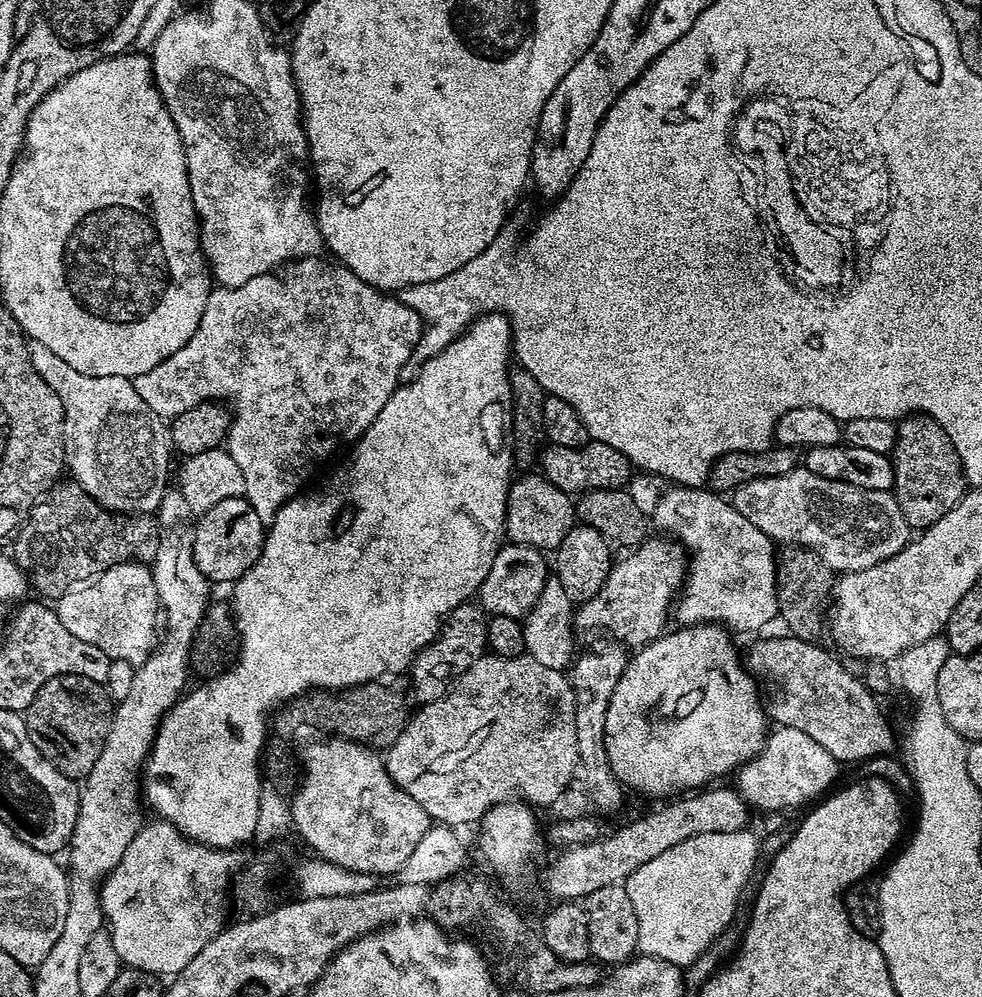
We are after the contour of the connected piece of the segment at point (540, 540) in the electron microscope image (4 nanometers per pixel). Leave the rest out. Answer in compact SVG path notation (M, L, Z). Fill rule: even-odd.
M543 474L520 476L507 486L508 503L504 509L503 535L511 543L527 544L537 550L554 550L574 520L574 500L569 493L554 486Z

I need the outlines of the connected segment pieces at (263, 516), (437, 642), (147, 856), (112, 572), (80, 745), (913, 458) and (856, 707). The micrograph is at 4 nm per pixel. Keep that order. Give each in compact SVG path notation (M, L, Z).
M316 262L289 267L288 276L269 274L233 288L213 287L192 337L154 370L132 380L142 402L161 418L209 402L227 405L232 421L226 451L242 470L243 499L254 506L254 514L266 526L280 507L305 487L315 464L322 463L339 444L359 440L371 426L397 387L396 375L407 362L422 327L416 313L399 298L362 282L349 268L312 263Z
M465 602L448 613L436 639L412 657L410 665L412 688L416 691L417 701L420 704L429 704L442 698L456 677L461 676L474 661L485 655L488 642L487 629L486 613L479 603Z
M152 818L152 821L145 823L134 834L134 838L130 842L130 846L126 846L126 854L122 854L122 858L118 862L118 866L114 866L114 870L104 880L100 886L100 910L102 913L103 923L110 938L113 940L114 950L120 955L121 961L127 967L141 968L147 972L154 972L164 978L171 978L180 972L190 962L190 958L194 958L194 954L198 954L198 950L202 950L202 946L206 946L206 942L210 942L213 936L225 927L224 920L224 895L228 892L228 879L232 876L232 871L236 868L236 855L232 850L223 848L212 848L208 844L202 844L195 840L189 840L180 829L174 827L171 822L163 818Z
M121 562L107 568L99 576L63 592L54 607L62 626L98 646L113 660L125 660L133 666L147 659L158 640L158 613L160 603L156 597L151 567L144 562Z
M66 674L65 676L50 678L37 690L30 706L22 713L24 725L30 734L30 742L34 742L34 746L38 746L40 753L62 774L73 778L87 776L102 750L104 738L108 734L110 723L110 704L108 708L108 701L110 700L105 689L85 676Z
M908 414L905 415L895 427L896 443L893 444L890 453L893 470L890 491L892 495L896 497L898 506L906 518L909 529L923 530L934 522L938 522L938 518L942 518L947 514L948 511L964 497L966 491L964 467L960 465L958 450L954 450L950 438L946 434L946 430L942 430L942 426L933 416Z
M785 634L772 636L769 640L760 640L748 652L746 664L753 673L761 672L766 679L772 680L768 684L766 696L766 716L781 728L797 728L802 734L808 734L822 746L822 750L830 750L830 754L837 762L844 760L868 760L871 756L880 756L895 746L892 728L886 717L880 713L876 705L877 697L864 687L864 681L859 675L847 672L830 653L819 648L812 640L802 640L799 636Z

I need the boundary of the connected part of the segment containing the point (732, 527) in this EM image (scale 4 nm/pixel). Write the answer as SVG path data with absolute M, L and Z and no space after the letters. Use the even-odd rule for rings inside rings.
M672 486L659 493L659 500L650 511L652 524L657 533L675 538L686 549L690 559L686 564L686 575L682 591L675 601L676 616L681 625L711 622L725 629L737 628L740 632L756 632L778 616L776 607L776 557L774 542L754 522L742 518L738 510L723 495L707 487L685 488Z

